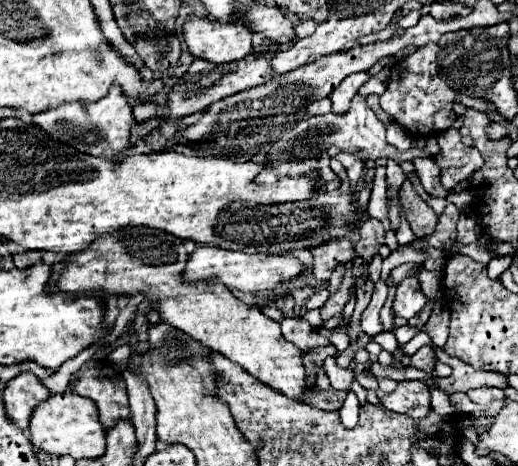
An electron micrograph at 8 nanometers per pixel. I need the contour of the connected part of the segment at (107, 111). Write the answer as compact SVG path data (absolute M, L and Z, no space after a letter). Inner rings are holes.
M112 87L106 97L92 105L78 105L68 103L52 111L44 111L32 117L32 123L40 125L50 137L56 137L62 143L74 145L78 151L94 155L94 157L118 157L130 151L130 129L134 127L132 107L128 105L128 99L122 95L120 87Z

